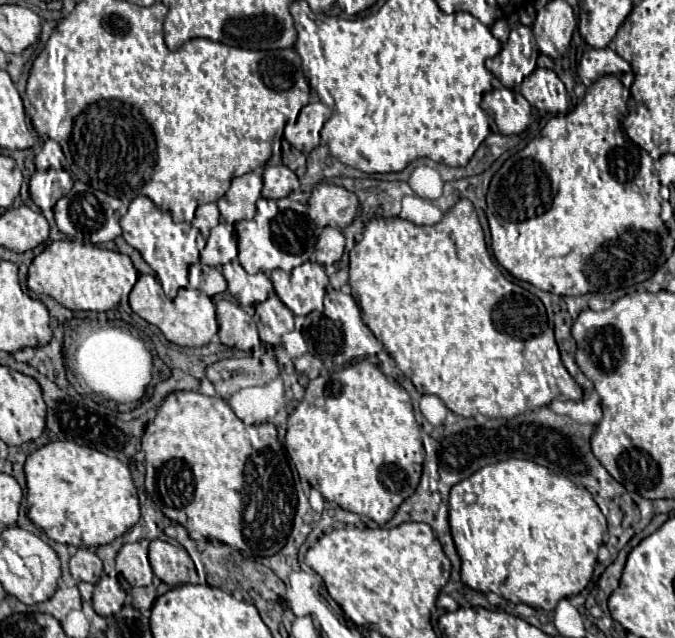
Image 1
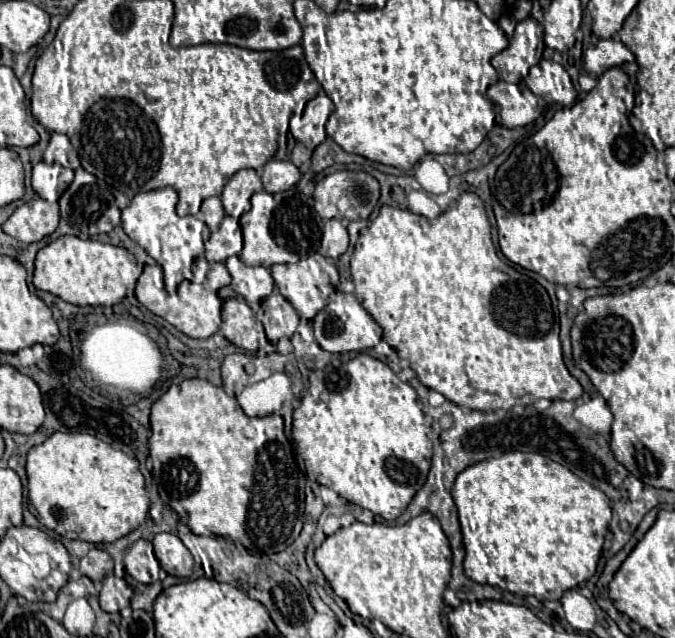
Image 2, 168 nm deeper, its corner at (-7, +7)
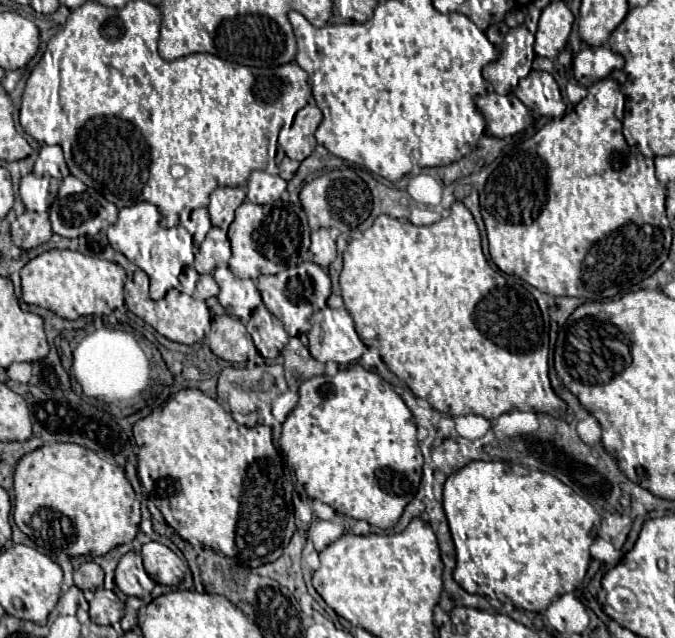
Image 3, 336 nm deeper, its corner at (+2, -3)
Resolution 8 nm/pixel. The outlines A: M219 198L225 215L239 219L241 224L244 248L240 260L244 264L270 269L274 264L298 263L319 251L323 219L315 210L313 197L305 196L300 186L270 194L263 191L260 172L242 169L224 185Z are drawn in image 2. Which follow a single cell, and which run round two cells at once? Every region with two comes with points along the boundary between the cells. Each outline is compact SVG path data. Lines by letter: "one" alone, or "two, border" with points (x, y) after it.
A: two, border (263, 191), (258, 191), (249, 199), (250, 207), (238, 218)

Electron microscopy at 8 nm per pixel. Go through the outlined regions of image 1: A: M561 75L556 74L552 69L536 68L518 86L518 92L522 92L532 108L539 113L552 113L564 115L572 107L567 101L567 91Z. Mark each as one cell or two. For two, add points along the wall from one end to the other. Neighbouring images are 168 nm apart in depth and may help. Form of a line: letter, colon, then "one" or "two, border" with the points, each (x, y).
A: one

